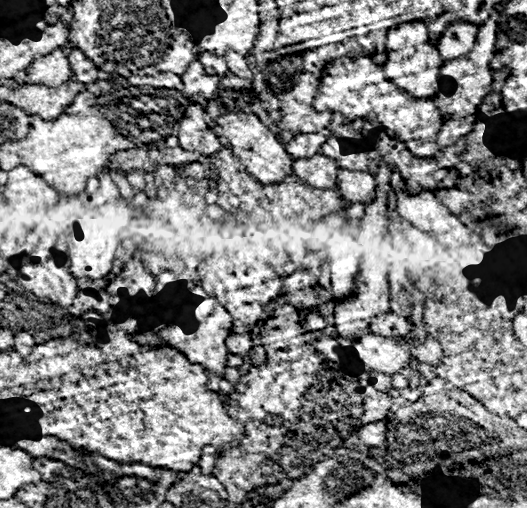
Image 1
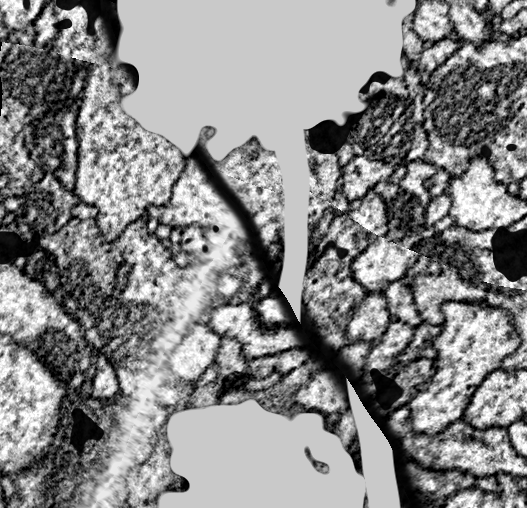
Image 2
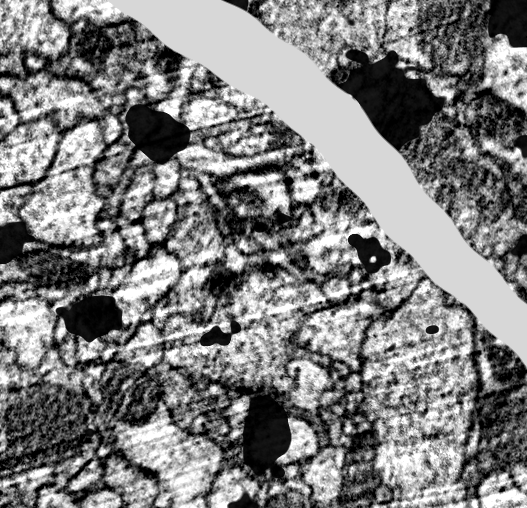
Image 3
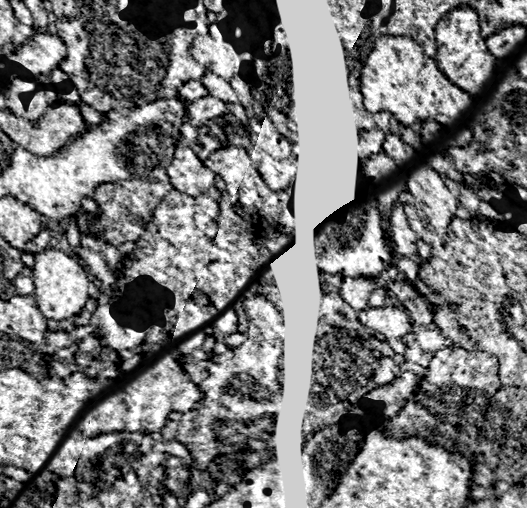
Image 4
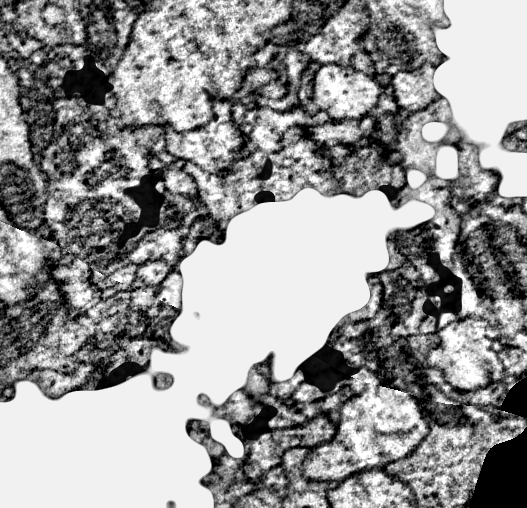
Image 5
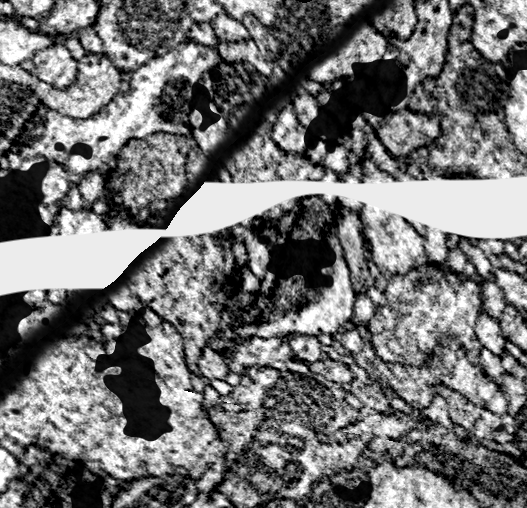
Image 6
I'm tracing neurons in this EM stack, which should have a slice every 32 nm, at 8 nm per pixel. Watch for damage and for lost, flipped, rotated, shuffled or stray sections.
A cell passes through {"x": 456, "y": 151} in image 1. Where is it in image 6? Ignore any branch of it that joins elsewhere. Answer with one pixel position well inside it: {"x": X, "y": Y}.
{"x": 476, "y": 139}

